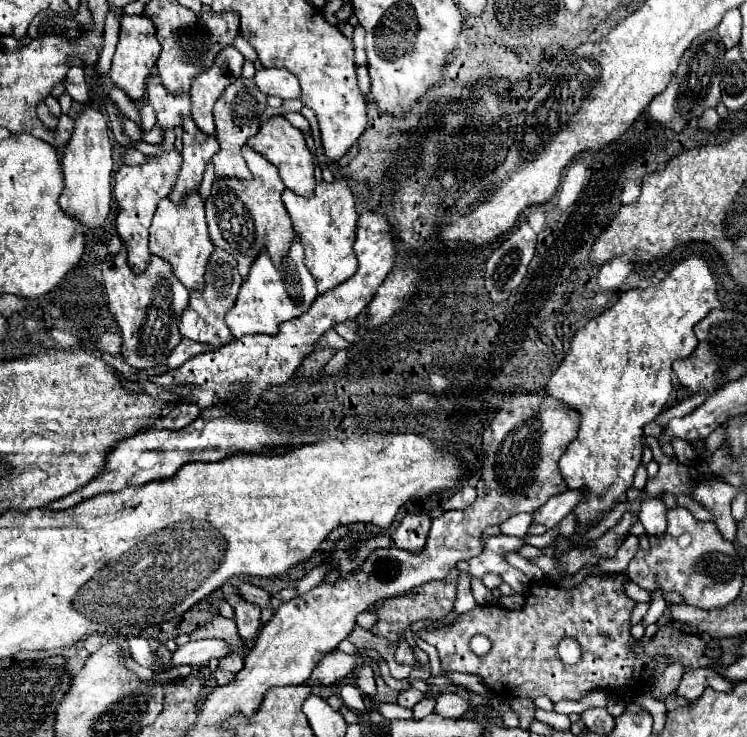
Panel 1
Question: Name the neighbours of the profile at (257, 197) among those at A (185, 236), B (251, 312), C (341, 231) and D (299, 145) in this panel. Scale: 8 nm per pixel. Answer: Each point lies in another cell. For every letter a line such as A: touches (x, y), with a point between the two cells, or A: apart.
A: touches (207, 224)
B: touches (270, 256)
C: touches (286, 210)
D: touches (269, 161)

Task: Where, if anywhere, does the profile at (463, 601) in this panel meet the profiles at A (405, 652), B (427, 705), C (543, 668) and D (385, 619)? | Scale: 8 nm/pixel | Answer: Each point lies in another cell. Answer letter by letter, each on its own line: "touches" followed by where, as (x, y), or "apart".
A: apart
B: apart
C: touches (467, 610)
D: touches (455, 591)

